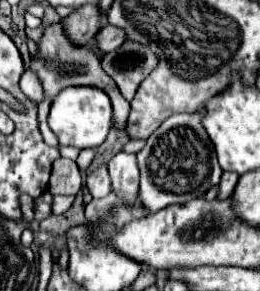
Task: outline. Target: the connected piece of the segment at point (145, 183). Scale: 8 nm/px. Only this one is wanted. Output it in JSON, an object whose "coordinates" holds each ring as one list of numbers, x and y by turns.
{"coordinates":[[204,111,180,113,168,117,148,139,142,151,136,153,140,169,140,205,148,213,156,213,172,203,202,197,210,187,218,185,222,169,216,161,214,145,202,125]]}

